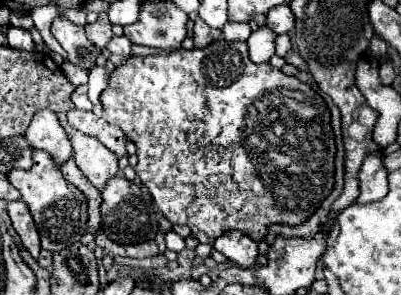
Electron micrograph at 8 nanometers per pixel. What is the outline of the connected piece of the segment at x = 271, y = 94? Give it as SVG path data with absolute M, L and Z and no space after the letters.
M211 42L205 48L193 50L175 50L169 54L157 56L129 56L125 64L115 68L109 76L109 86L101 94L103 104L103 120L119 126L127 140L137 146L137 166L135 172L139 180L149 188L156 208L163 212L163 216L171 224L185 224L191 228L193 236L199 242L213 242L215 238L223 236L229 230L239 230L247 234L251 240L263 240L267 236L267 228L271 224L289 224L297 226L303 224L319 204L331 194L335 186L335 138L331 138L331 116L325 100L305 82L299 82L295 76L287 76L281 70L273 68L271 64L255 64L249 60L247 42Z

